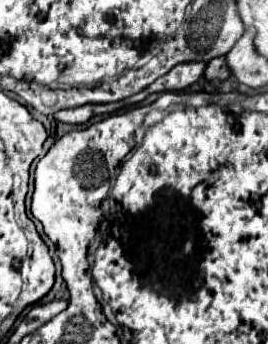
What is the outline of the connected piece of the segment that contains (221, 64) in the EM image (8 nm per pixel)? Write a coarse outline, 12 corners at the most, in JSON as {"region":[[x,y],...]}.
{"region":[[226,56],[212,58],[204,76],[208,80],[230,76]]}

